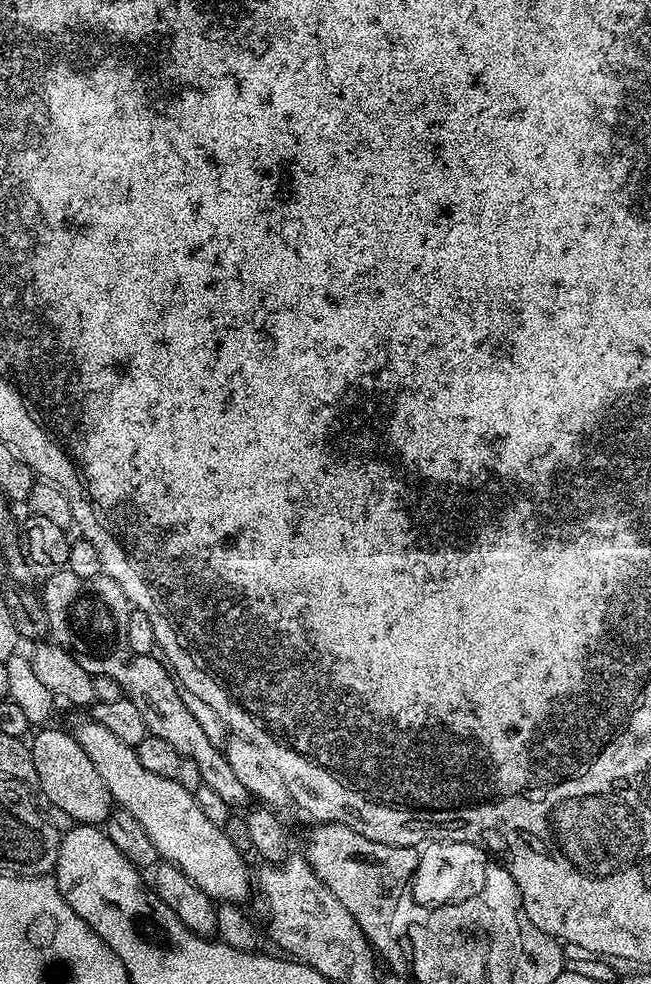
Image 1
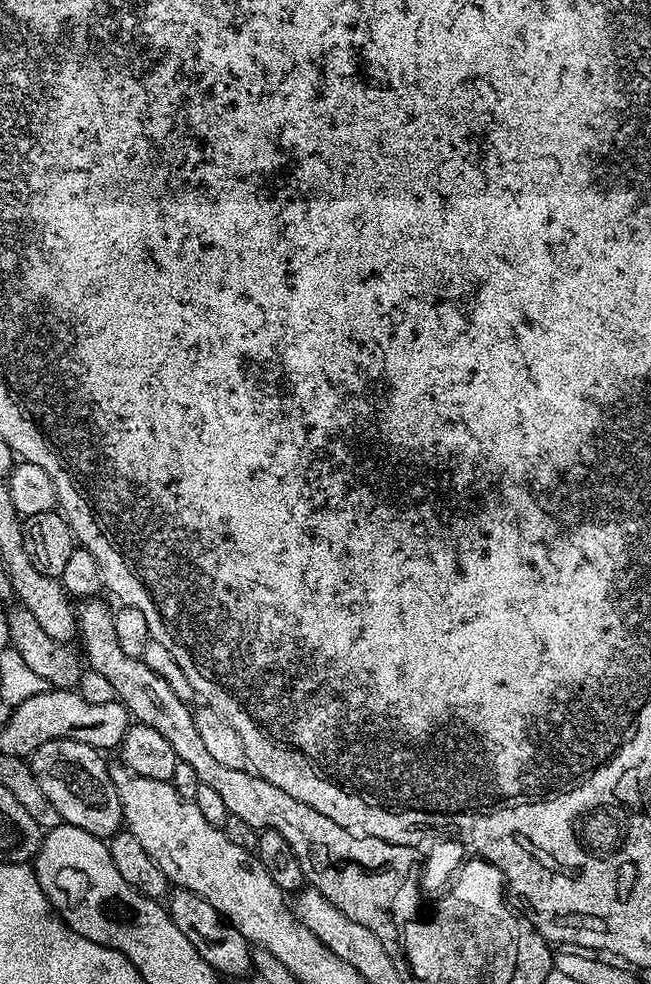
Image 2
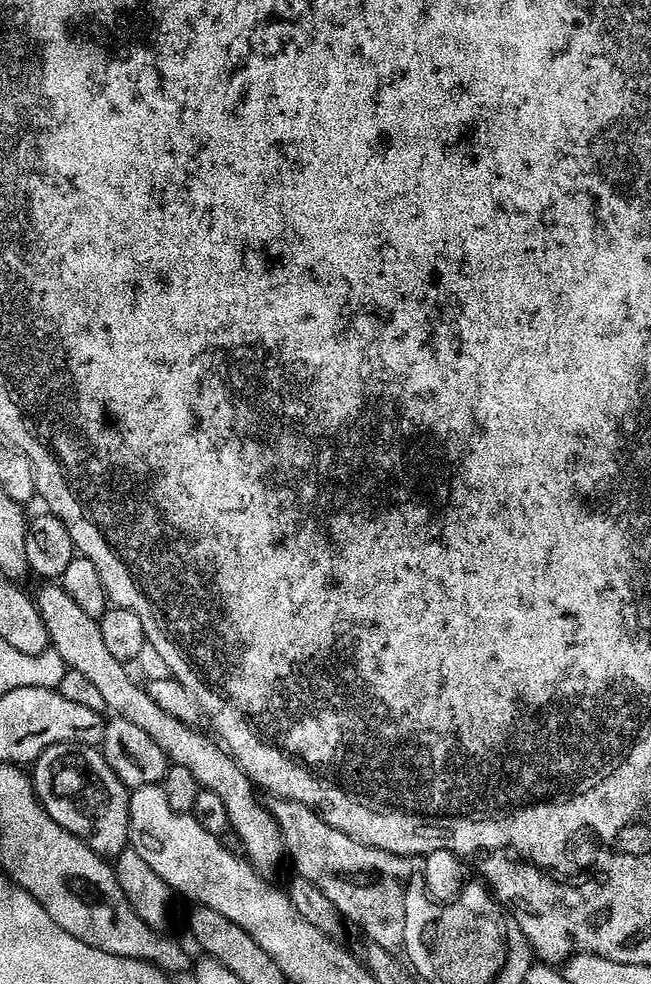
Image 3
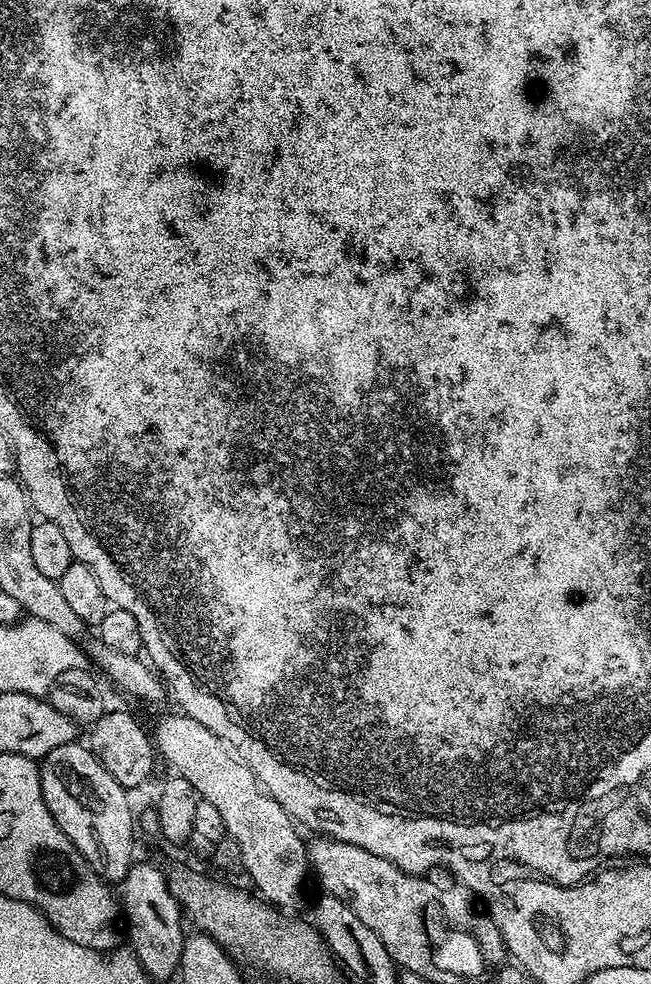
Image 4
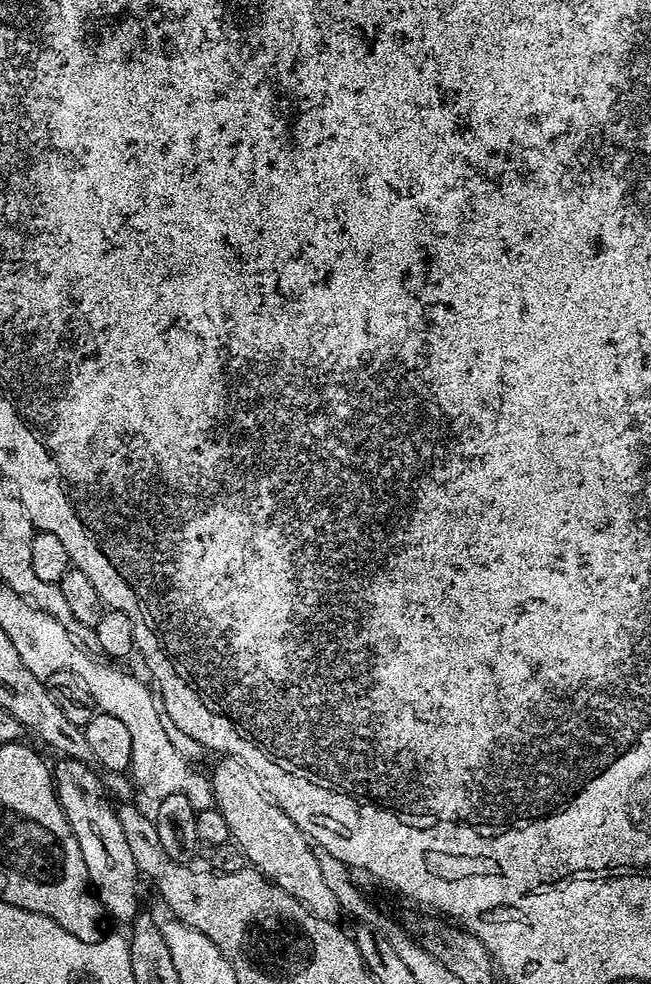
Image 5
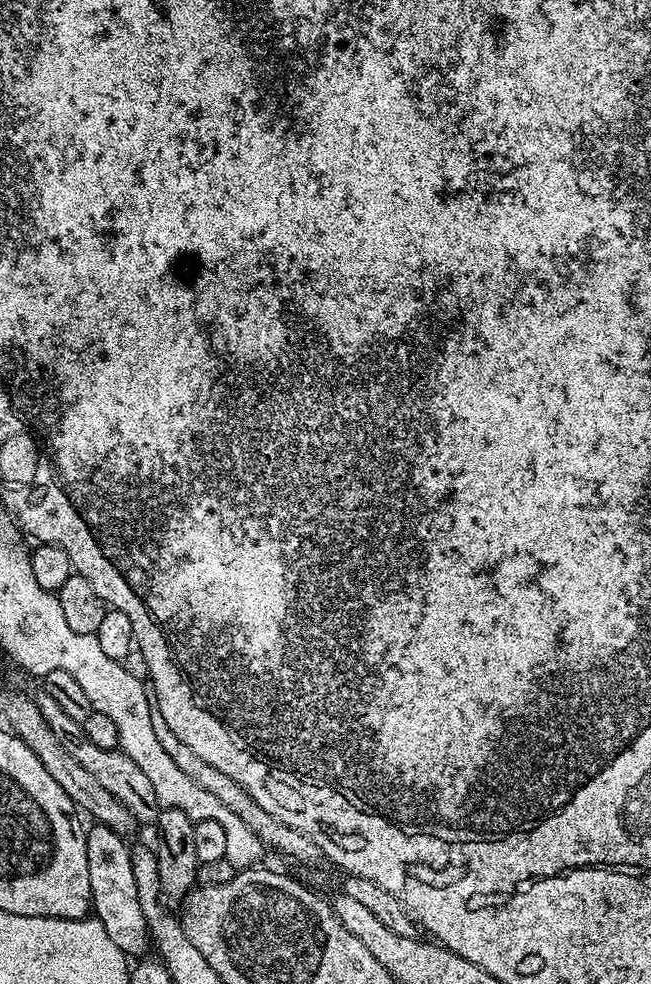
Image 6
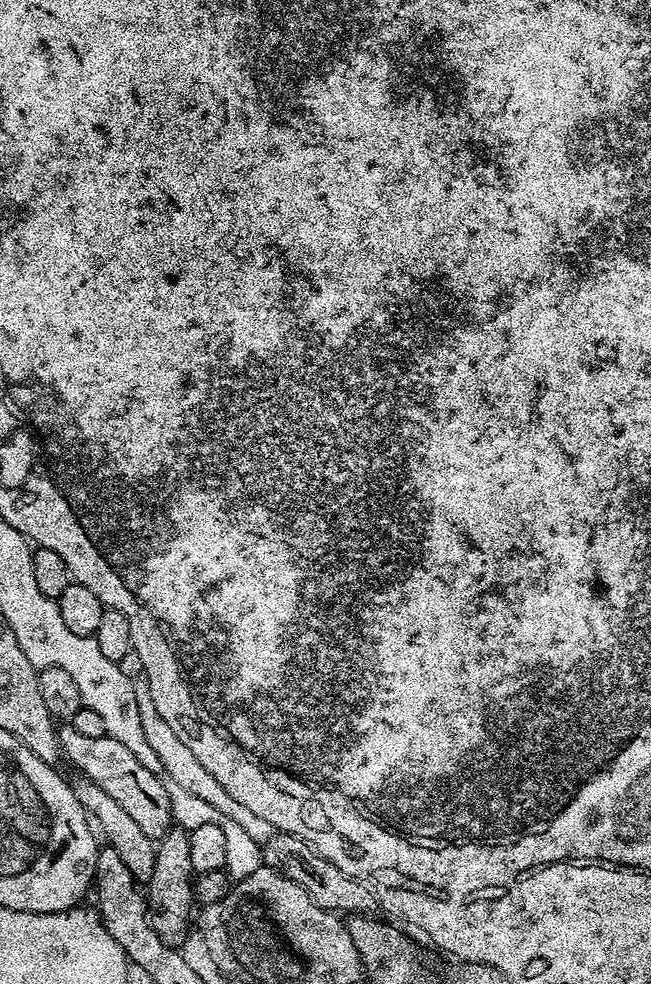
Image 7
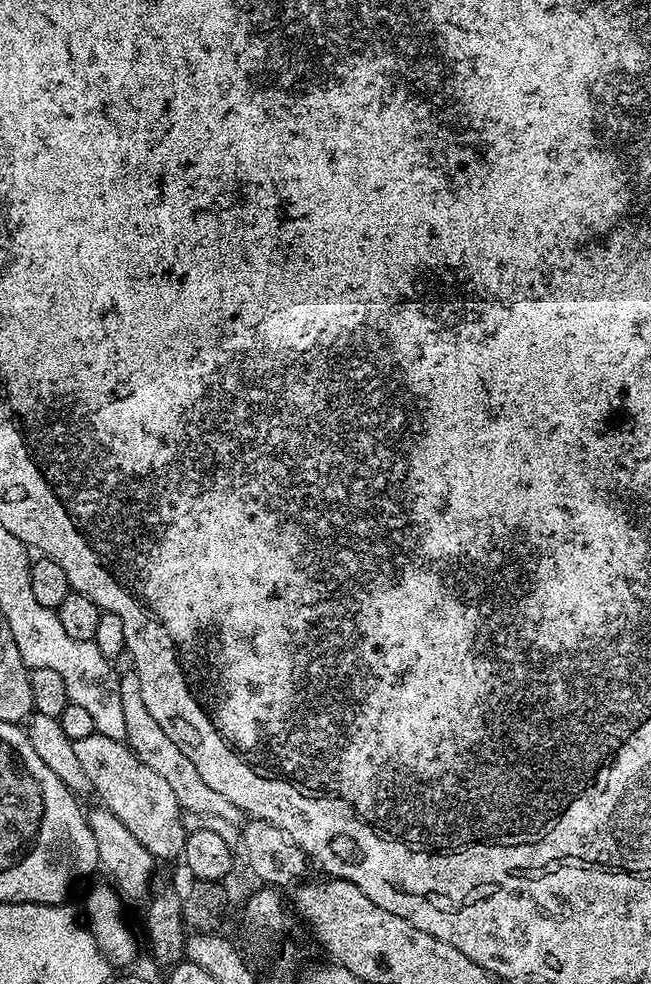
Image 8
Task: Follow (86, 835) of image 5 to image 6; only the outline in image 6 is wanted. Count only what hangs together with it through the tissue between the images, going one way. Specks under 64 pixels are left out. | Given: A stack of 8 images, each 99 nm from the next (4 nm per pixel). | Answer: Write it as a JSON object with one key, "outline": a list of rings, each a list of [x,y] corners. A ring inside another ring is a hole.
{"outline":[[[93,823],[87,829],[86,866],[90,870],[90,894],[92,912],[95,919],[102,922],[106,934],[114,941],[114,946],[129,958],[140,958],[149,951],[150,937],[142,906],[138,906],[138,889],[134,883],[134,870],[130,866],[132,848],[125,837],[110,830],[105,824]]]}

